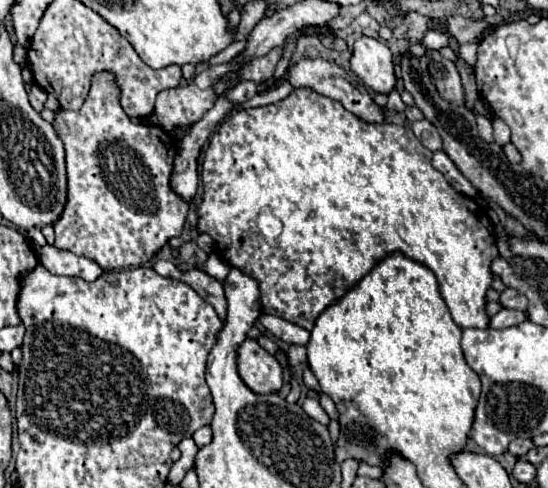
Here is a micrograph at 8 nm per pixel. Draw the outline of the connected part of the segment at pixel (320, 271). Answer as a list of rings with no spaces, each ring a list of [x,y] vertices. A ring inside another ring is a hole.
[[[293,88],[293,92],[285,100],[279,100],[277,104],[259,106],[259,108],[247,108],[247,110],[235,110],[209,136],[209,144],[207,144],[207,150],[203,152],[203,164],[201,164],[203,198],[201,198],[201,204],[197,206],[197,216],[199,216],[197,232],[199,234],[209,234],[213,238],[213,242],[215,242],[213,252],[217,256],[221,256],[233,268],[237,266],[239,270],[245,270],[245,274],[249,274],[251,278],[255,278],[259,282],[261,310],[265,314],[281,316],[281,318],[285,318],[285,320],[289,320],[293,324],[303,326],[305,330],[311,330],[315,318],[329,304],[339,300],[381,258],[385,258],[387,254],[391,254],[395,250],[401,250],[407,258],[413,258],[413,260],[425,264],[435,274],[437,284],[439,284],[439,292],[441,292],[445,304],[449,306],[451,316],[453,316],[453,320],[455,320],[455,324],[459,328],[487,328],[489,326],[489,316],[485,314],[485,292],[487,292],[487,288],[491,286],[491,280],[493,280],[489,264],[497,256],[493,224],[491,224],[487,212],[475,200],[467,198],[465,194],[455,192],[449,186],[449,182],[443,178],[443,174],[437,172],[431,166],[431,158],[433,158],[433,152],[427,150],[417,140],[417,136],[413,134],[413,130],[409,126],[387,124],[387,122],[383,122],[383,124],[367,124],[367,122],[361,122],[349,110],[345,110],[343,104],[333,100],[333,98],[321,96],[321,94],[317,94],[315,90],[309,90],[309,88]],[[261,212],[273,214],[275,218],[281,220],[283,232],[275,240],[269,240],[259,232],[255,220],[257,220],[257,216]]]

